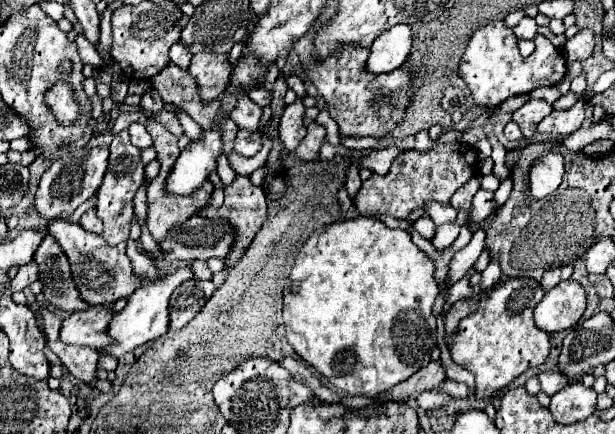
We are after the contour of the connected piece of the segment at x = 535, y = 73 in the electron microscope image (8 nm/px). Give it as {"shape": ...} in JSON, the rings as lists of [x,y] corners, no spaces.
{"shape":[[[494,20],[478,28],[462,54],[462,62],[458,64],[458,76],[466,82],[474,102],[480,106],[498,106],[510,96],[528,94],[540,86],[556,86],[566,74],[566,60],[562,52],[540,34],[534,38],[534,44],[534,54],[524,58],[516,46],[512,28],[508,28],[502,20]]]}

